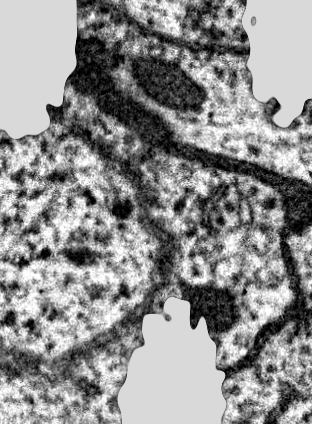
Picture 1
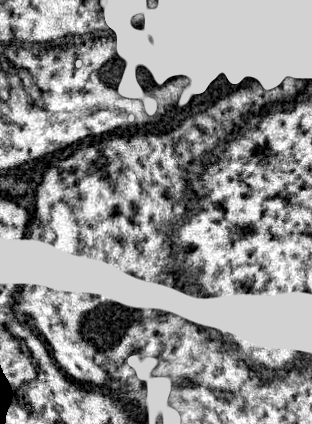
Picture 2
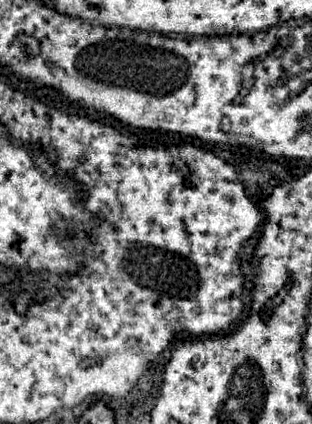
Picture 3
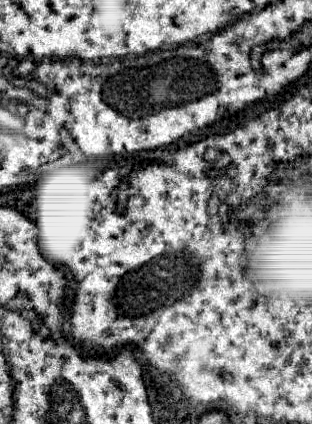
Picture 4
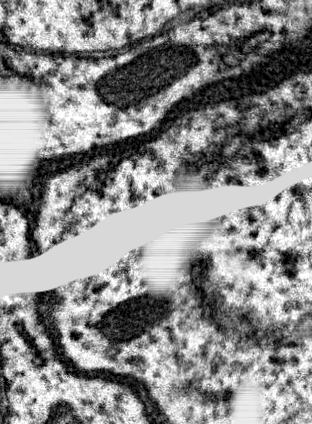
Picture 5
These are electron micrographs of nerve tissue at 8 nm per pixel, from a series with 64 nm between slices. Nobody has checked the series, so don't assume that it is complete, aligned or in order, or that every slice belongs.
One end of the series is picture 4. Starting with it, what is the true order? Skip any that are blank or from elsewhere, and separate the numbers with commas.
4, 3, 5, 2, 1

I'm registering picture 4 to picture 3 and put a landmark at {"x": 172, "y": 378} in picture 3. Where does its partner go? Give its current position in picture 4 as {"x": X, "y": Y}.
{"x": 138, "y": 399}

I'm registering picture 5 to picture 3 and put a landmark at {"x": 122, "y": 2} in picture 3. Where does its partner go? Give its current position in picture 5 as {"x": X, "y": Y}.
{"x": 157, "y": 11}

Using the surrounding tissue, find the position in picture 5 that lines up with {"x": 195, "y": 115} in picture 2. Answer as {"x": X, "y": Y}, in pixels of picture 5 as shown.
{"x": 183, "y": 110}

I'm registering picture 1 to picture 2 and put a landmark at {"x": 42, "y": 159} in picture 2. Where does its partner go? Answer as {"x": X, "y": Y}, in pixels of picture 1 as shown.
{"x": 274, "y": 178}

